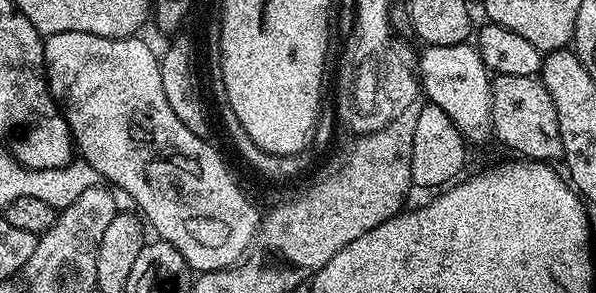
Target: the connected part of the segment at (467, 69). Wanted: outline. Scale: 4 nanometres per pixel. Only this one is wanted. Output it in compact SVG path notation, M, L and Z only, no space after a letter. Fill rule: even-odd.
M463 42L442 47L426 46L424 50L419 55L419 78L424 98L439 105L470 144L488 140L493 130L490 121L491 72L483 65L476 46Z

